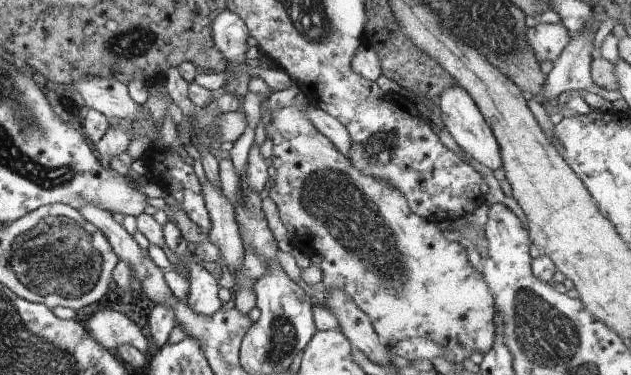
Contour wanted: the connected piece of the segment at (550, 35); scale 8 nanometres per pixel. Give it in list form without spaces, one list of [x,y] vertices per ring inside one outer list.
[[[540,22],[527,29],[527,43],[534,50],[535,58],[542,61],[556,61],[565,50],[571,37],[564,24],[549,24]]]

